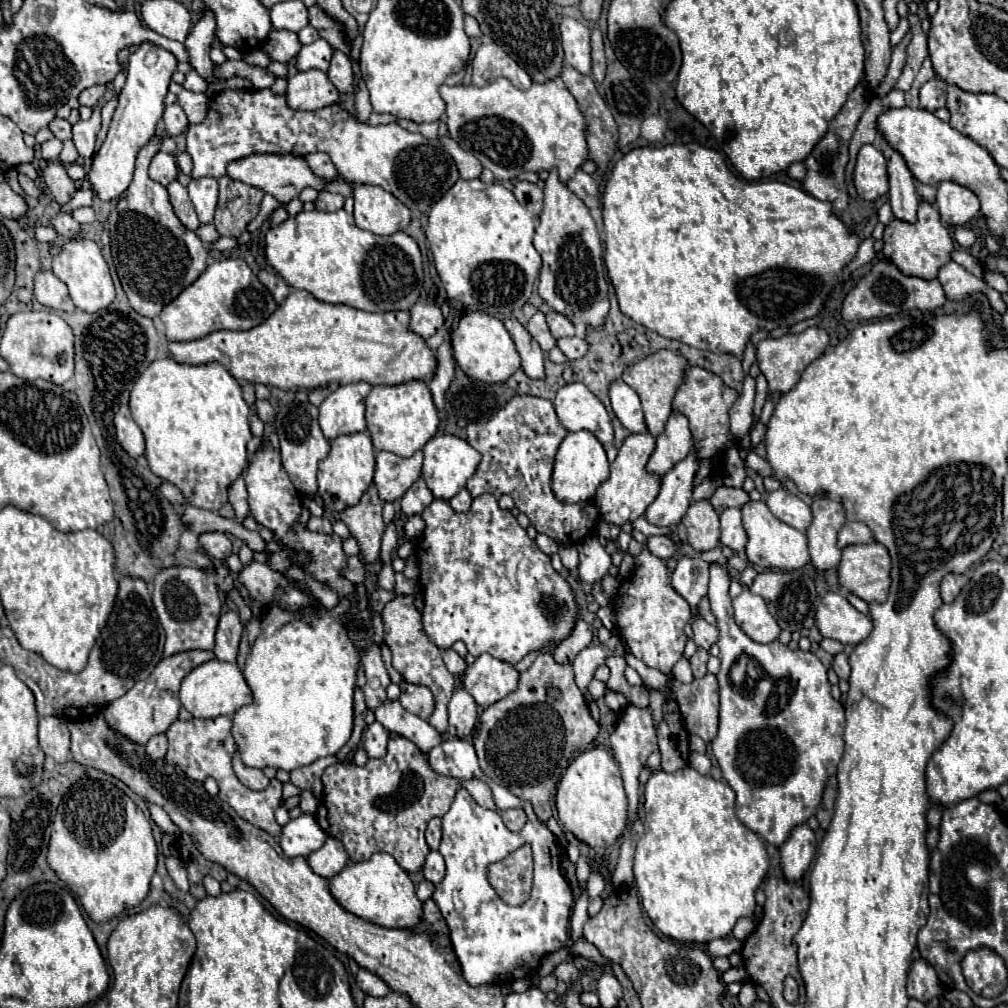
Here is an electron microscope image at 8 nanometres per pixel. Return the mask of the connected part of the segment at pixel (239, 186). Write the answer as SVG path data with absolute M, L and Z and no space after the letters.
M228 175L220 177L218 183L220 199L214 215L214 225L220 235L240 237L246 225L256 217L264 193L252 185L234 181Z

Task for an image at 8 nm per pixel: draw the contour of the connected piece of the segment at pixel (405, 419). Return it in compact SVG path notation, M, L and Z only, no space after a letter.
M410 381L396 387L372 387L370 395L366 397L366 423L372 443L378 451L390 451L400 457L412 457L414 451L422 449L424 443L436 435L440 419L428 385L424 381Z

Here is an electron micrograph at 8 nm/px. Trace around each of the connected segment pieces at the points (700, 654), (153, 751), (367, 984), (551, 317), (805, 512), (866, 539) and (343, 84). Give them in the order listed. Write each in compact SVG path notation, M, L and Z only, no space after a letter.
M698 647L698 651L690 659L690 665L692 665L694 675L706 675L706 661L708 661L708 653Z
M164 733L154 735L148 743L146 743L146 753L152 759L164 759L168 753L168 737Z
M360 969L360 973L356 975L356 981L358 981L358 987L370 997L386 997L390 993L390 987L378 975L366 969Z
M550 311L546 315L546 321L548 321L548 327L550 327L550 333L556 337L556 339L562 339L562 337L572 337L576 331L574 331L574 323L562 315L562 313L556 313L556 311Z
M784 487L768 493L766 495L766 505L780 521L784 521L786 525L790 525L798 531L806 531L806 527L812 521L810 507L802 499L790 495Z
M846 523L838 533L838 547L844 549L856 543L872 543L872 533L864 523Z
M340 51L334 53L330 69L328 69L328 77L340 93L346 93L346 95L354 93L354 71L344 53L340 53Z

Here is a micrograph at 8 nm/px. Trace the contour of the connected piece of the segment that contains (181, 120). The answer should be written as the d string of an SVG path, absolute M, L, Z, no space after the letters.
M174 103L174 105L168 105L164 109L164 125L166 125L166 133L170 137L176 137L176 135L184 133L190 123L188 123L186 113L182 111L182 107L178 103Z

